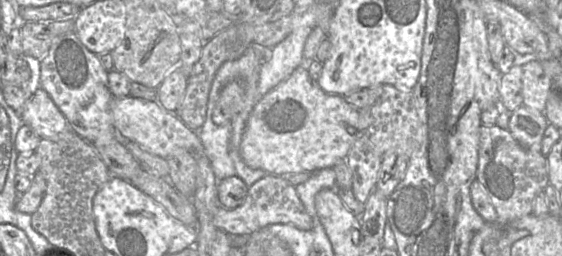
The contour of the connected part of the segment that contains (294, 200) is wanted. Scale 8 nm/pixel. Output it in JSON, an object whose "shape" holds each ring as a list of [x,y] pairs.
{"shape":[[[266,175],[249,186],[245,200],[234,209],[227,209],[215,203],[213,223],[218,230],[223,230],[230,236],[250,235],[261,228],[277,223],[291,224],[302,230],[313,228],[313,220],[306,212],[295,186],[277,175]]]}

